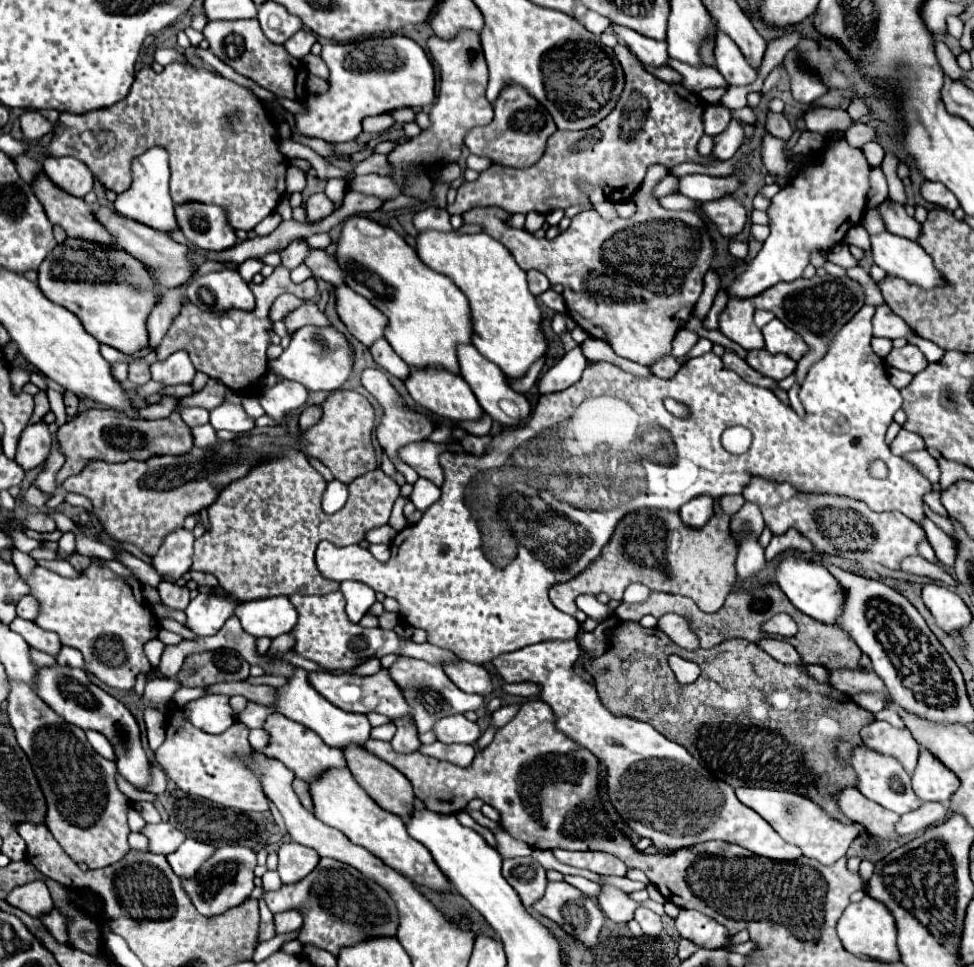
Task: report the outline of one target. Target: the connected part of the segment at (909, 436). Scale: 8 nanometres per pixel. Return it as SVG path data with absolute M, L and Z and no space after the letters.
M900 429L896 439L890 443L890 449L894 455L906 455L910 451L920 451L920 449L924 449L924 439L918 433Z

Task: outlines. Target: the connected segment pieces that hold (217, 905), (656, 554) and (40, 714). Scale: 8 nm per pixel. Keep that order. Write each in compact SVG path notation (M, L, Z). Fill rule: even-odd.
M222 845L216 853L200 867L196 879L182 879L186 893L190 895L194 907L202 915L218 915L230 907L240 905L250 897L254 889L254 867L256 867L256 851L244 845Z
M726 495L720 497L720 505L724 515L714 515L708 521L708 527L700 531L692 531L680 523L678 513L672 515L668 511L638 511L636 515L628 515L624 523L612 535L612 543L604 547L604 555L592 569L582 571L576 579L568 583L558 583L552 587L550 601L564 613L576 617L580 621L580 609L576 605L578 595L598 595L606 593L614 601L622 601L622 593L630 583L642 583L650 591L662 593L678 593L690 597L702 611L714 613L714 603L720 605L720 579L724 583L724 571L736 569L736 541L728 527L728 517L736 513L744 505L742 495ZM672 535L680 535L680 547L672 553Z
M10 683L8 695L10 725L18 745L28 755L36 779L48 803L46 827L62 849L90 869L112 865L128 855L128 809L130 799L116 785L116 765L90 747L84 731L56 715L34 689L24 683Z

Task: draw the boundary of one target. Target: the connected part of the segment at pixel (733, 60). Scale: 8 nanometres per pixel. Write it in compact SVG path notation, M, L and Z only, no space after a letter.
M718 31L716 35L714 57L716 69L724 75L724 79L730 85L750 85L756 81L758 71L752 69L752 65L744 59L740 47L732 39L728 39L728 35L724 35L722 31Z

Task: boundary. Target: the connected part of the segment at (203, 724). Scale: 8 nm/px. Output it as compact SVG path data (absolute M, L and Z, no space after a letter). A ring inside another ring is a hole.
M204 695L202 699L188 703L186 709L194 727L206 733L222 733L236 721L236 713L226 695Z

